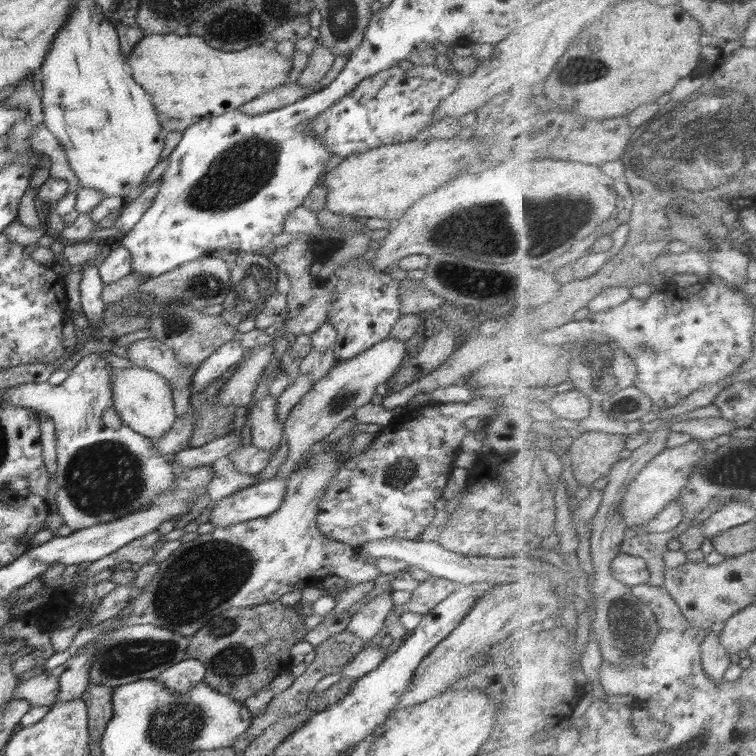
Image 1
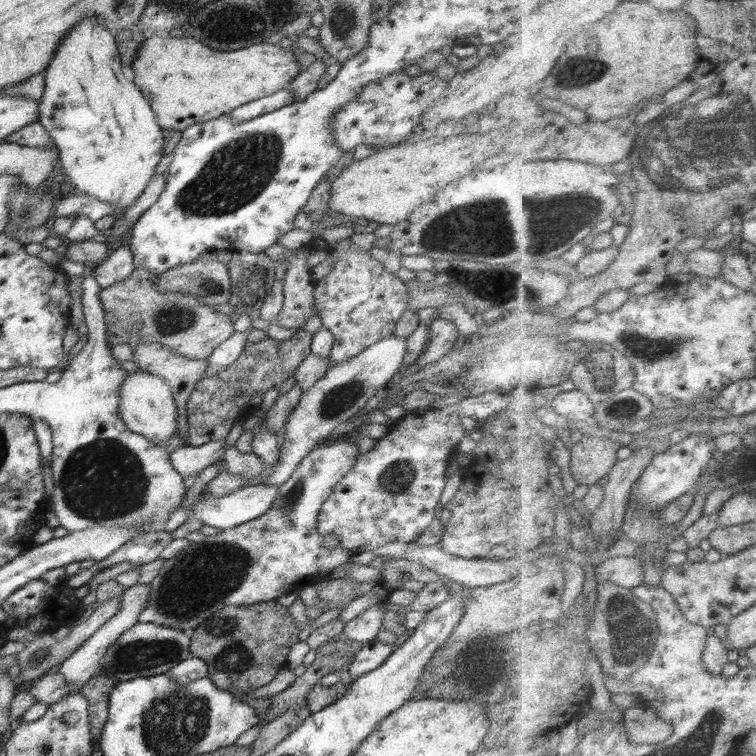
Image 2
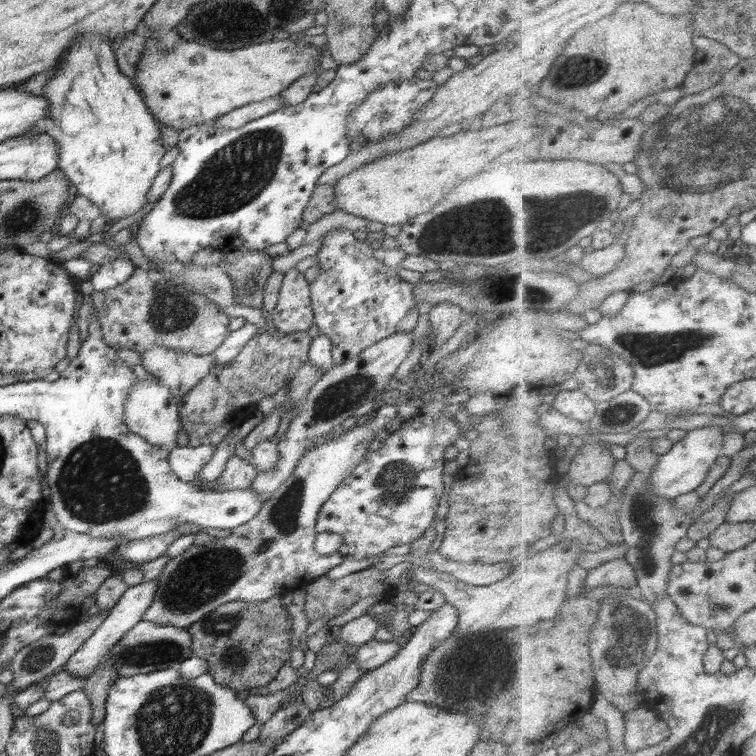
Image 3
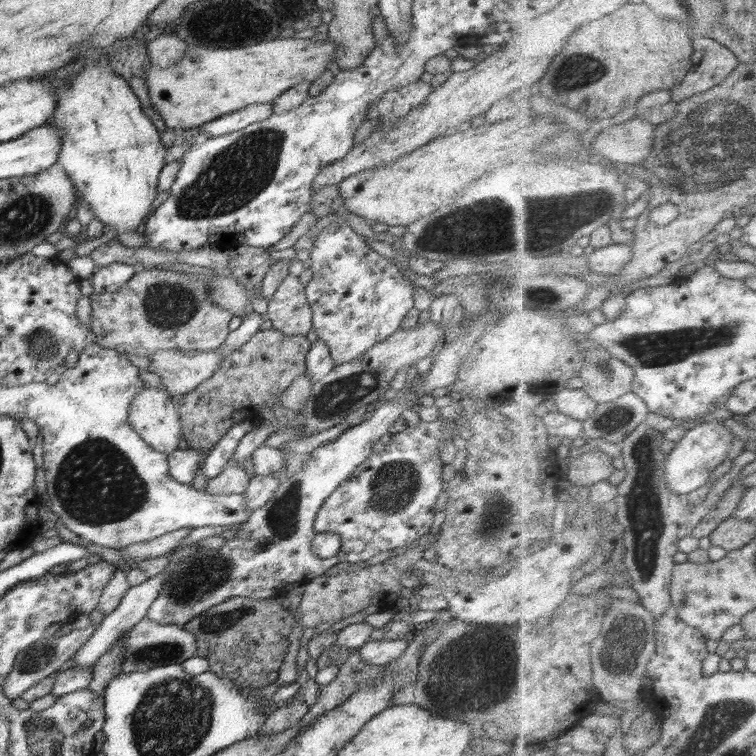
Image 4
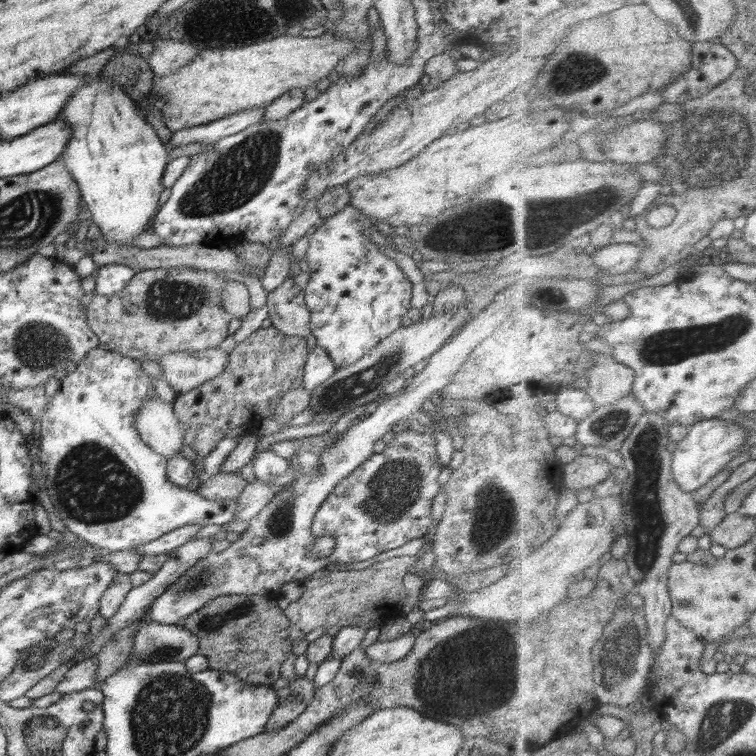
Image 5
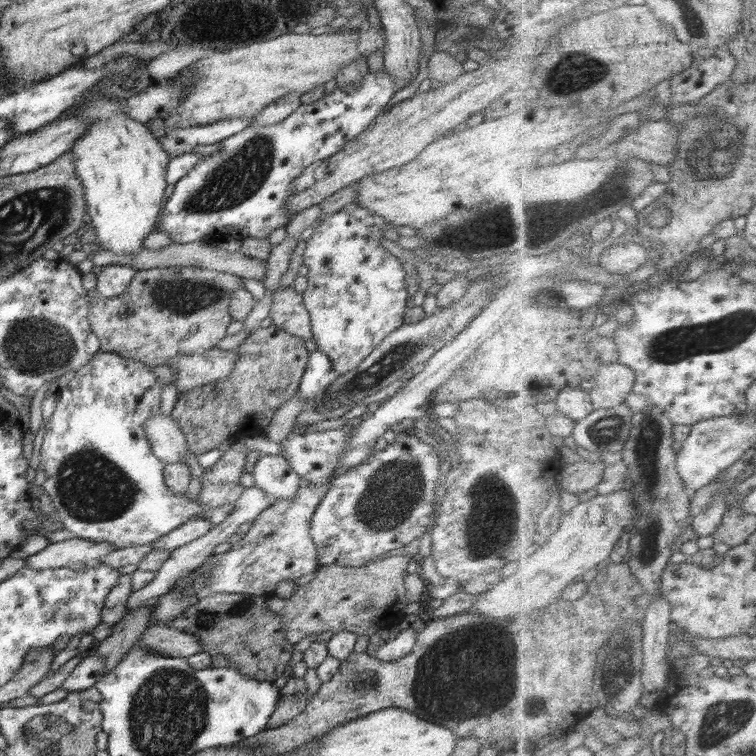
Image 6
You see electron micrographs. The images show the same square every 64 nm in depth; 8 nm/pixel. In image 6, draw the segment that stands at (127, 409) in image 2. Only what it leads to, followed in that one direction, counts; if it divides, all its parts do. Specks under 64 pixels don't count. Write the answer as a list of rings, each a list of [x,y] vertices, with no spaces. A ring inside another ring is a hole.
[[[161,410],[156,415],[152,413],[150,419],[146,419],[144,423],[144,430],[152,452],[164,464],[186,462],[188,446],[185,434],[171,415],[166,416]]]

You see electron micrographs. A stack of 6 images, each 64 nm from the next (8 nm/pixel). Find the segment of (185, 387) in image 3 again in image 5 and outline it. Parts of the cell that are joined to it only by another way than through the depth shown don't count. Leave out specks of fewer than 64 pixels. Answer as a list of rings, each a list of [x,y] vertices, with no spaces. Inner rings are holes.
[[[219,347],[196,352],[176,351],[162,355],[157,363],[162,368],[163,380],[181,394],[218,377],[227,367],[228,355]]]

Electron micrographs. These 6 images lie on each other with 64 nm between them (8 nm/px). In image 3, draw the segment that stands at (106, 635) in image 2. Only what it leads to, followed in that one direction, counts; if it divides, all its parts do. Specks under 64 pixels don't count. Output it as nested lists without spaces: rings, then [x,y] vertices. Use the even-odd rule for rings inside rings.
[[[156,579],[129,586],[124,591],[122,597],[118,599],[118,602],[111,608],[110,614],[106,616],[106,620],[104,620],[94,634],[74,652],[62,670],[68,672],[68,674],[72,674],[72,676],[78,676],[78,678],[87,678],[88,675],[92,674],[94,668],[96,668],[100,662],[106,660],[112,647],[120,642],[126,635],[126,632],[129,632],[138,622],[143,620],[144,613],[146,613],[152,601],[154,601],[154,593],[156,593]]]

